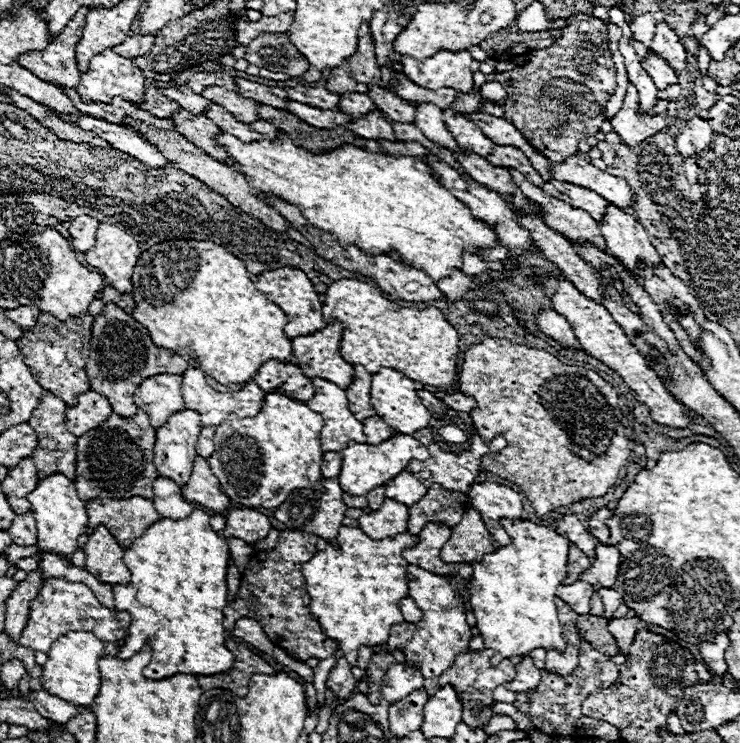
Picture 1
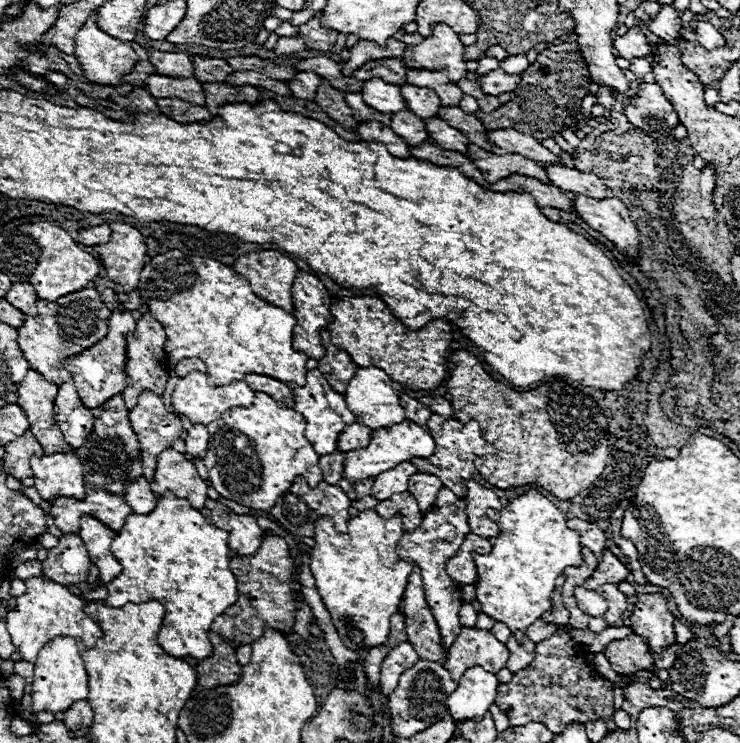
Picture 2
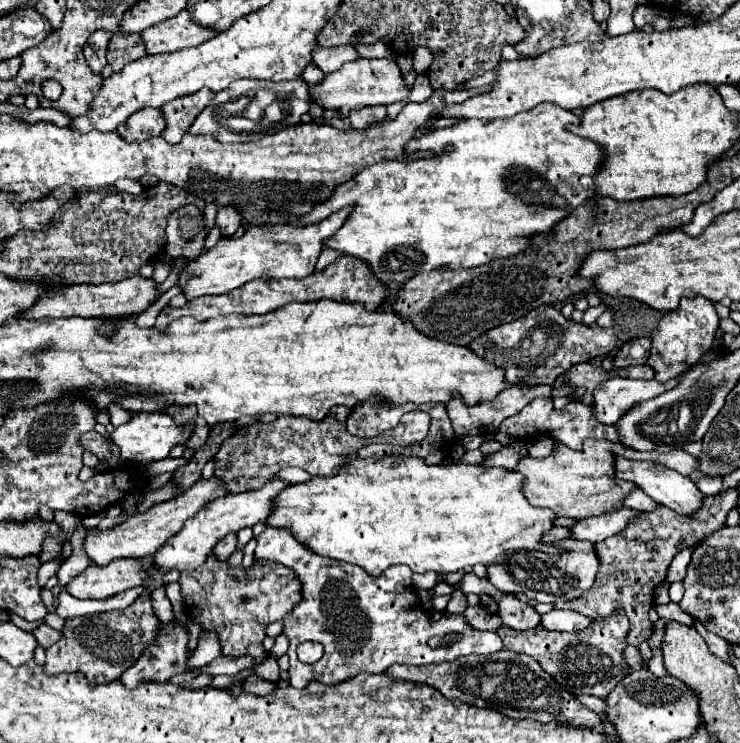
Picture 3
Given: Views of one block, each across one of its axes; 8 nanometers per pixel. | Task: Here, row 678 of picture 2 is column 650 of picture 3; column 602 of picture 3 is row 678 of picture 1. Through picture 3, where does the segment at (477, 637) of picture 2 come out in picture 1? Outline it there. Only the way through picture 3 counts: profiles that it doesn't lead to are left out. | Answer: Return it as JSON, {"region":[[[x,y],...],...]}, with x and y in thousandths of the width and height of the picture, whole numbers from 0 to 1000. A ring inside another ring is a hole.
{"region":[[[659,872],[649,878],[622,878],[611,899],[595,910],[595,921],[611,921],[616,931],[622,931],[624,942],[630,942],[630,950],[635,950],[635,945],[651,948],[651,934],[662,937],[670,923],[697,913],[697,899],[689,894],[689,888],[678,888],[673,896],[665,896],[665,880],[668,878]]]}

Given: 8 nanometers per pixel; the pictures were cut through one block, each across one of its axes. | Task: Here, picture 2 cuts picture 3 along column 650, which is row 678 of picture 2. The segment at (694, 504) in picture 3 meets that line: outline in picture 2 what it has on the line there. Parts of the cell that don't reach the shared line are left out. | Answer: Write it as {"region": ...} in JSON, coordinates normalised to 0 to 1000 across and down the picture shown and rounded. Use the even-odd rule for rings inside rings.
{"region":[[[651,896],[632,899],[619,918],[619,926],[605,937],[605,956],[616,972],[651,969],[662,948],[668,948],[670,926],[676,923],[670,907],[657,904]]]}

